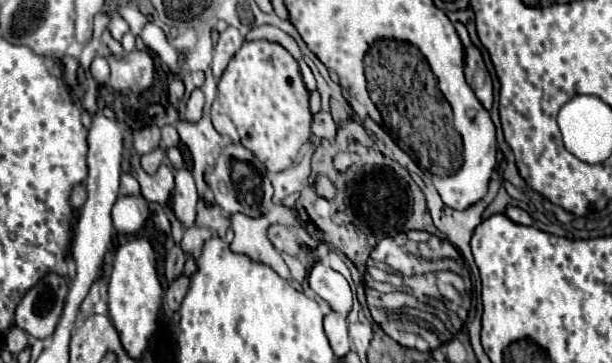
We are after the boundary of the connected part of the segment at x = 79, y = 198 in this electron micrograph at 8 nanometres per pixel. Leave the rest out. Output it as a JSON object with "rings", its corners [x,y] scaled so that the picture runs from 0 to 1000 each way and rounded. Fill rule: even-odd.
{"rings":[[[132,504],[132,510],[126,510],[126,515],[119,521],[119,532],[116,532],[116,570],[119,570],[119,576],[132,576],[136,559],[139,559],[139,548],[142,548],[142,526],[139,526],[139,510]]]}

